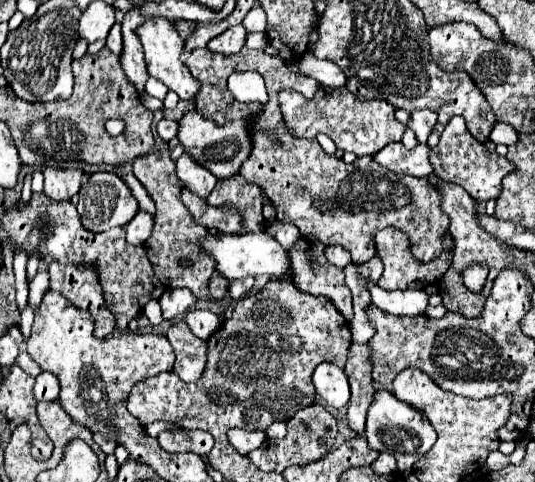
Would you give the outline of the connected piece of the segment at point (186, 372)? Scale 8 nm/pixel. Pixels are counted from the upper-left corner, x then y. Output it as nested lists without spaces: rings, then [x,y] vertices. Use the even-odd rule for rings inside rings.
[[[176,319],[166,335],[174,347],[174,353],[176,353],[174,373],[182,381],[198,381],[206,367],[206,357],[208,357],[206,341],[198,339],[188,329],[184,319]]]

